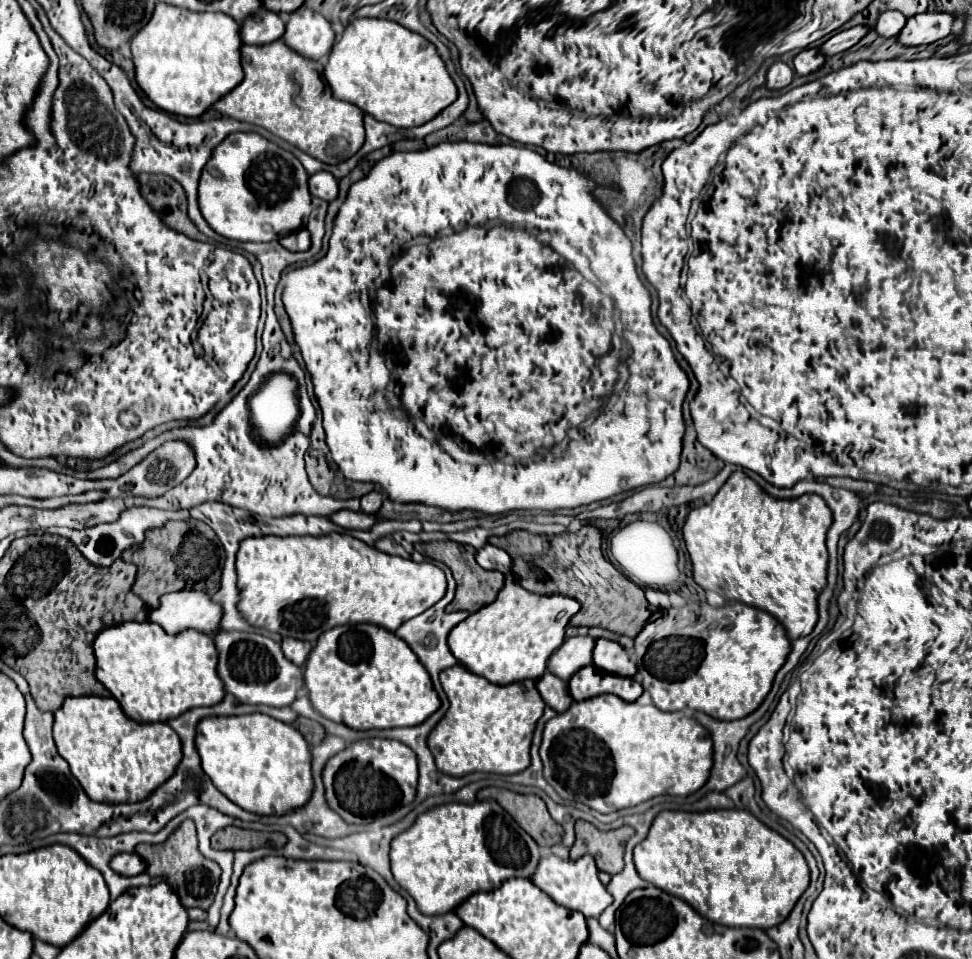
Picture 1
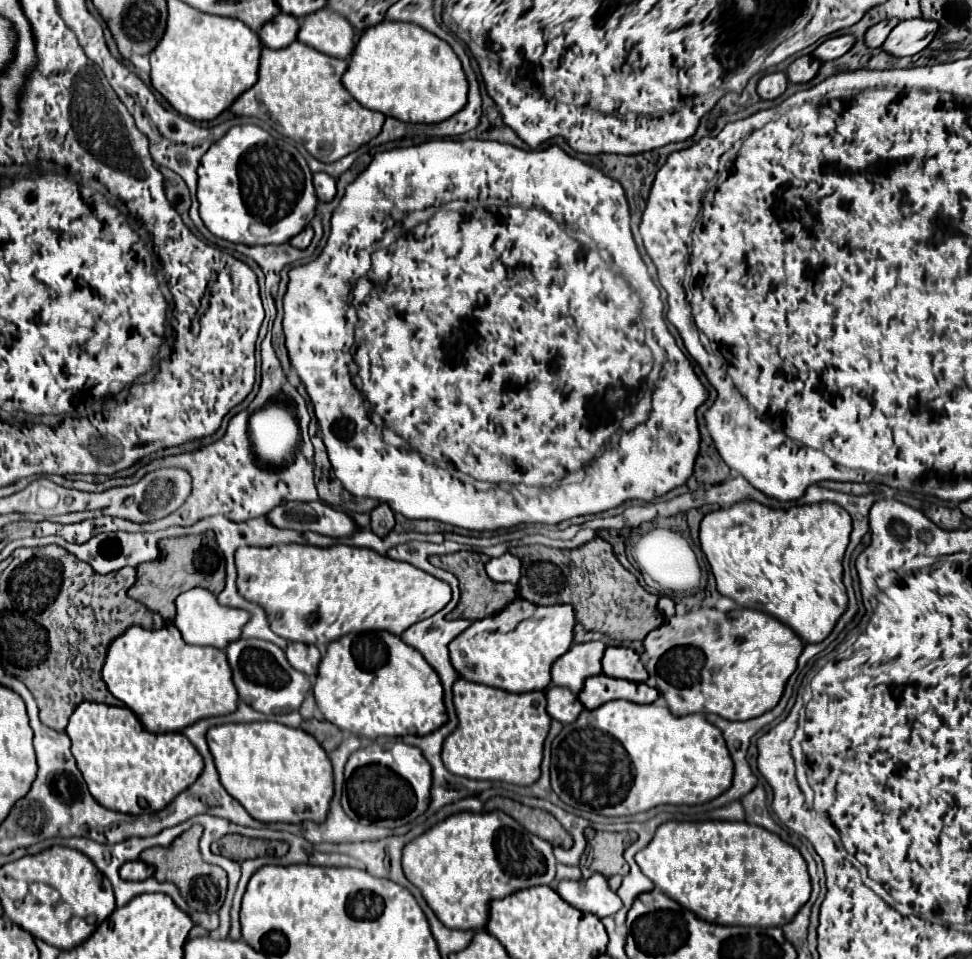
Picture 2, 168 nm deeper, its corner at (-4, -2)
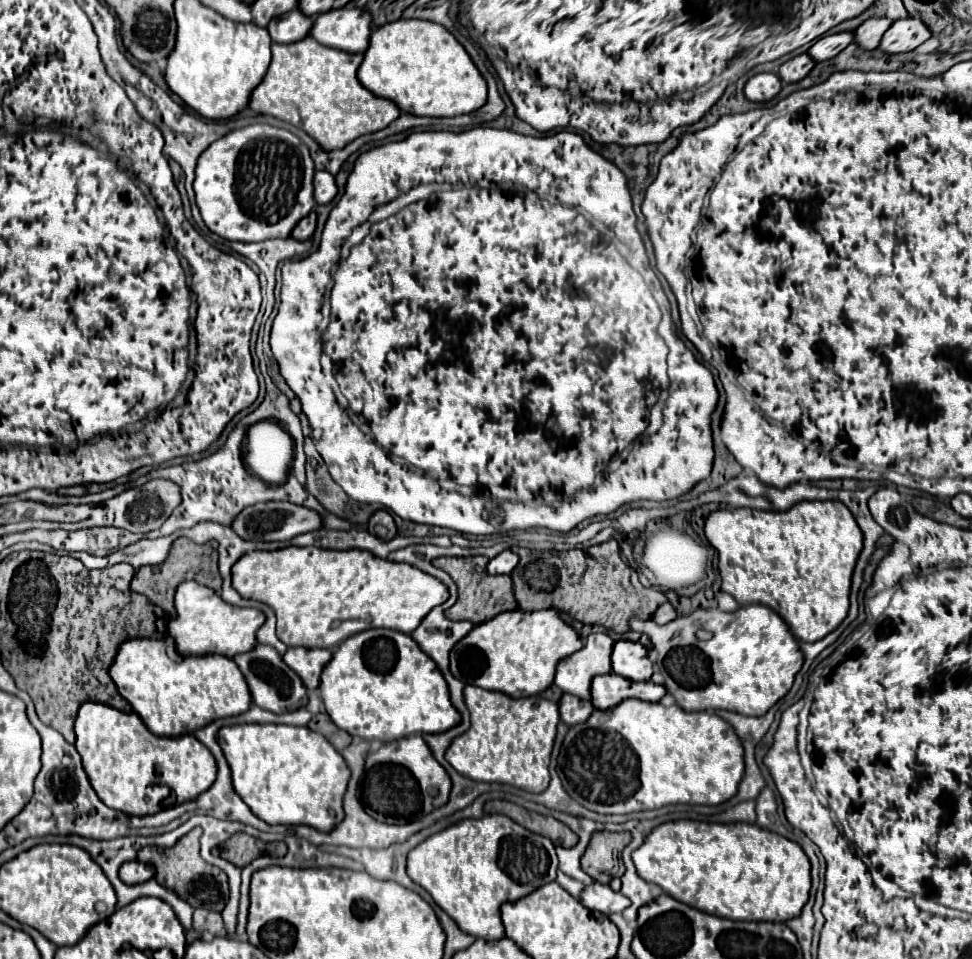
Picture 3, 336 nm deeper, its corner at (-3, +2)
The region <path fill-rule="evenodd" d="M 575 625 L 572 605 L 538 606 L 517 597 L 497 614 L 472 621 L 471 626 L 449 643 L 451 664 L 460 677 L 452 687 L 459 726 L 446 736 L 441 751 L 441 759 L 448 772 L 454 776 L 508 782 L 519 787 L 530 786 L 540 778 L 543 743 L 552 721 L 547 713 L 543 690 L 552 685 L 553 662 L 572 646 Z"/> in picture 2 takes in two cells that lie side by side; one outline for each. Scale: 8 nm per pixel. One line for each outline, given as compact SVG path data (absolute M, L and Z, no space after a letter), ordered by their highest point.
M517 597L497 614L472 621L471 626L449 643L451 664L469 682L517 694L543 691L552 685L553 662L572 646L575 625L572 605L538 606Z
M459 677L453 684L453 704L459 726L443 741L441 759L445 768L454 776L473 780L508 782L511 785L530 786L540 778L543 758L543 743L548 736L551 716L547 713L546 694L541 690L517 694L485 684L469 682Z

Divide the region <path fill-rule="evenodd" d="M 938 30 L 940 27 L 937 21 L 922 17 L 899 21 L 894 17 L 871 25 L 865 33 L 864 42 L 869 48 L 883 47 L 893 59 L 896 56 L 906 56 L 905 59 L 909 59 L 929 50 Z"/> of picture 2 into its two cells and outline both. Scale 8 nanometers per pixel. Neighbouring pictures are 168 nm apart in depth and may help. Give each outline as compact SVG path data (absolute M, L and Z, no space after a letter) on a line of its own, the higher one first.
M894 17L871 25L867 33L865 33L865 45L869 46L869 48L883 47L883 41L888 38L889 33L895 29L899 22L899 19Z
M915 18L902 20L889 33L888 38L883 41L883 50L892 55L906 56L905 59L929 50L930 44L938 35L940 30L937 21Z

